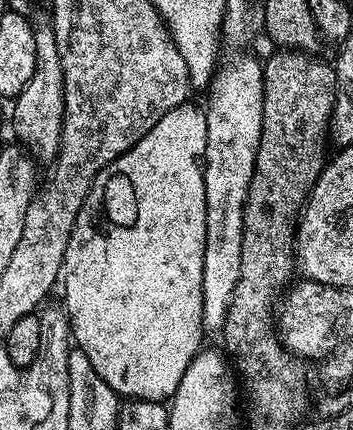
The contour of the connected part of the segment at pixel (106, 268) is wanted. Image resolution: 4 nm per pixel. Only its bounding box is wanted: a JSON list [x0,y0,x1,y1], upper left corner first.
[61,103,207,402]

